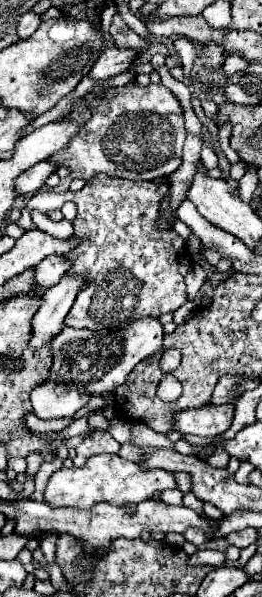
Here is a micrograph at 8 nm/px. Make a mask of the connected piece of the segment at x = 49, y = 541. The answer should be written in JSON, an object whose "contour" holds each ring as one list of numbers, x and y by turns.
{"contour":[[47,533,47,537,41,541,41,551,45,555,47,565,55,563,55,541,57,541,57,535,53,535,53,533]]}

